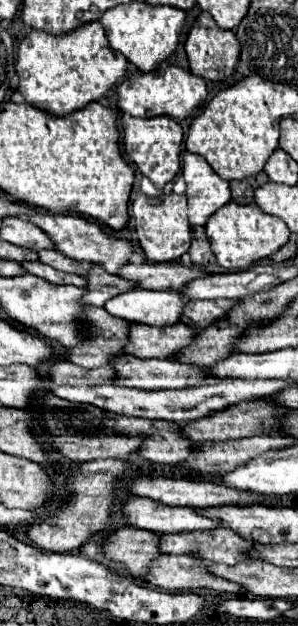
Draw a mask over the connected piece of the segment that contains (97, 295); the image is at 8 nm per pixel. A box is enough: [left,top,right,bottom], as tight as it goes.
[82,265,136,307]

